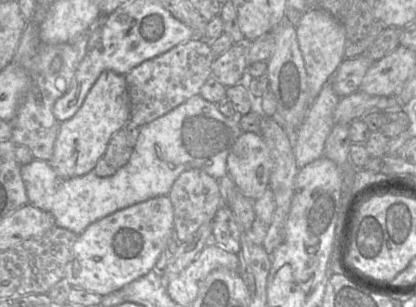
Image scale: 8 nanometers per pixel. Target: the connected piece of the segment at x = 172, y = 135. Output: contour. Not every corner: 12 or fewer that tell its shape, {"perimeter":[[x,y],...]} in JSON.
{"perimeter":[[197,94],[140,127],[112,176],[21,166],[28,203],[79,235],[168,195],[219,181],[243,131]]}

